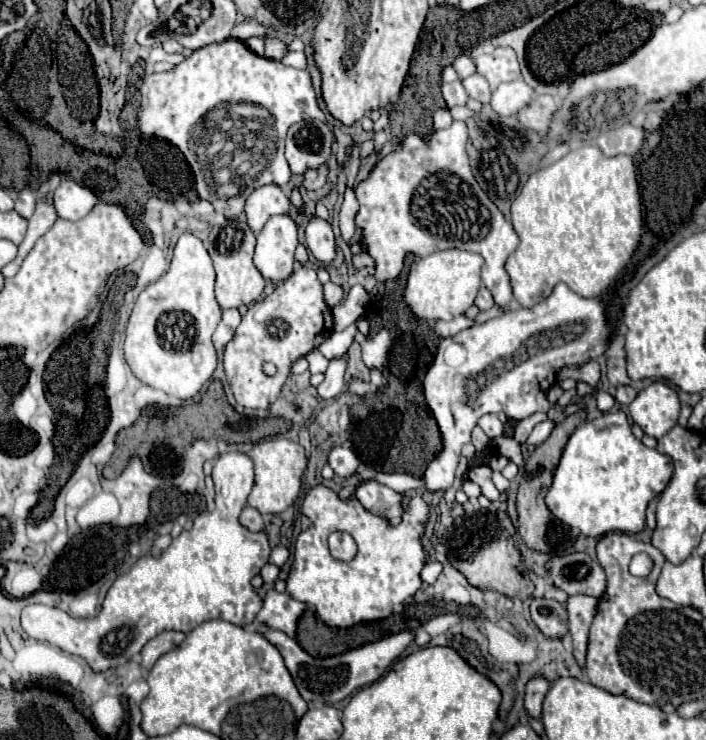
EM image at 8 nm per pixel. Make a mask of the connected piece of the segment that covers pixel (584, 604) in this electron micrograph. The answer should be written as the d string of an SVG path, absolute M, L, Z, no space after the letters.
M569 596L567 612L569 612L569 630L573 636L573 654L579 666L583 666L585 652L587 652L589 626L597 612L597 600L591 596Z

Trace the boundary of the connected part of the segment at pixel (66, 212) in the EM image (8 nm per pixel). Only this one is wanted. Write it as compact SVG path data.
M65 178L55 190L55 210L63 220L81 220L99 202L101 200L89 188L77 184L73 178Z

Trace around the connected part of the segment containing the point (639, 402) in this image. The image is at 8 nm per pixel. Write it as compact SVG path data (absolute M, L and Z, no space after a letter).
M653 382L629 404L629 414L647 436L661 438L679 420L679 398L665 382Z

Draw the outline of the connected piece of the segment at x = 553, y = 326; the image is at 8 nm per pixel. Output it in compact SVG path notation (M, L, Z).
M559 282L553 288L553 292L545 300L537 302L533 308L517 308L511 312L505 310L501 316L487 320L485 324L475 324L451 338L443 338L437 356L423 380L425 400L443 436L443 452L425 470L427 488L431 492L437 490L445 492L445 488L453 484L459 452L469 442L471 430L483 414L501 410L511 420L523 420L535 412L547 412L551 408L551 402L547 400L547 390L549 386L555 384L557 372L565 366L577 366L577 364L585 364L587 360L599 358L601 354L607 352L611 340L613 340L613 330L607 320L605 296L585 298L573 292L563 282Z

